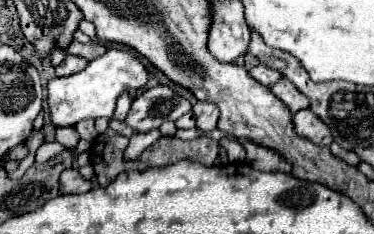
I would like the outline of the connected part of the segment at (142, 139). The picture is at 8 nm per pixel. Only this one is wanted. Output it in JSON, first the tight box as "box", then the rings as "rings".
{"box":[124,130,162,158],"rings":[[[152,130],[152,132],[144,132],[144,134],[142,134],[142,132],[132,134],[132,136],[130,136],[130,144],[128,144],[124,156],[126,156],[126,158],[136,158],[144,148],[148,148],[148,146],[150,146],[152,142],[156,142],[160,136],[162,136],[160,130]]]}

